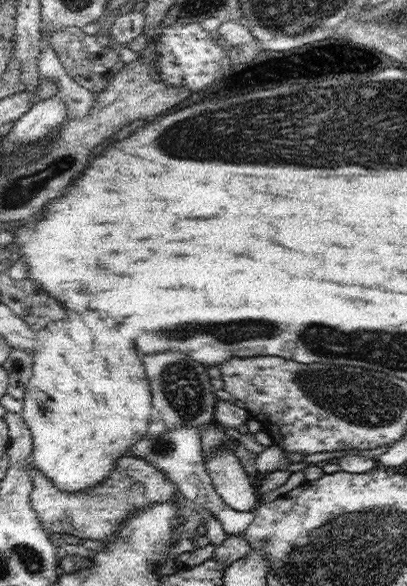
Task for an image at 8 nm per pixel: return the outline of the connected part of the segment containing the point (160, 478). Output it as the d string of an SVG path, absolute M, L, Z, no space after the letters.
M124 455L116 461L112 475L106 476L103 482L84 491L70 493L56 487L56 484L32 463L28 468L28 476L33 483L29 500L41 524L50 534L68 533L81 539L107 542L119 534L124 522L151 503L176 504L174 495L179 489L165 475L152 461Z

